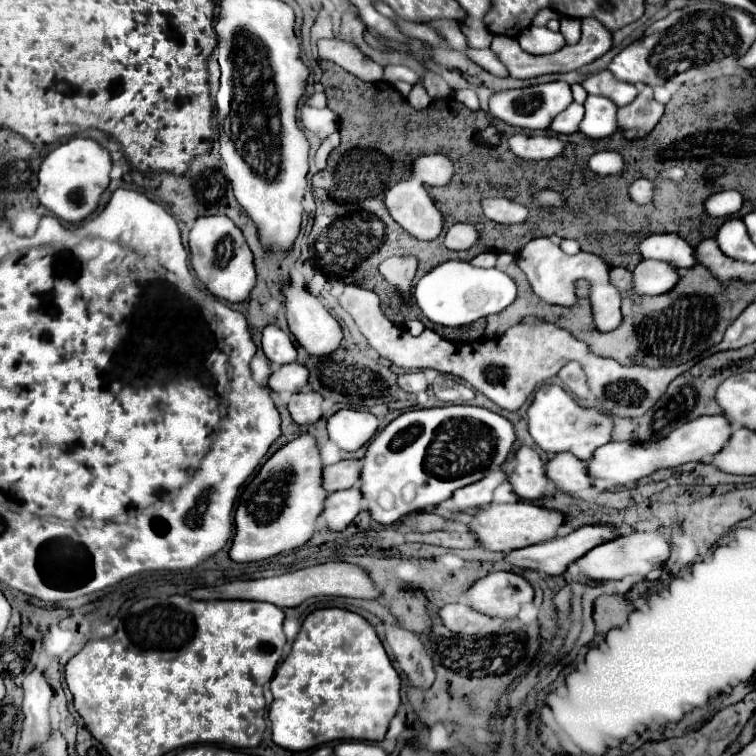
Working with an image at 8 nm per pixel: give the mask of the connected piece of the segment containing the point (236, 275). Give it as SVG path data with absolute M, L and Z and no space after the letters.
M225 215L199 217L189 231L189 249L191 249L191 265L197 273L197 279L207 287L209 293L231 303L241 303L249 297L257 277L253 267L253 253L247 247L243 233L235 227L235 223L229 217Z

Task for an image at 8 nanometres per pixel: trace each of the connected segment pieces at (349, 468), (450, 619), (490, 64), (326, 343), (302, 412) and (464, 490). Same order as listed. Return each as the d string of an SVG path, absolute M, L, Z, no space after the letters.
M349 459L349 461L339 461L335 465L325 467L325 489L333 493L333 491L341 491L357 485L359 465L361 463L357 459Z
M453 603L453 605L445 605L439 611L443 623L447 629L451 629L453 633L479 633L487 623L491 623L491 617L487 615L479 615L479 611L467 607L465 603Z
M467 49L469 59L473 59L477 65L481 65L483 69L491 71L493 75L507 75L507 69L503 67L503 63L499 63L499 59L495 59L495 53L491 49Z
M285 283L283 285L283 295L285 295L289 331L295 335L295 339L299 341L299 345L303 345L307 349L307 353L317 355L317 357L331 355L339 347L339 343L343 339L341 325L337 323L337 319L305 287L295 287L293 283Z
M301 391L293 393L289 399L289 413L295 423L311 425L321 419L321 401L323 397L317 391Z
M501 469L497 473L491 473L487 475L487 479L481 479L473 485L467 485L467 487L461 487L453 493L453 501L457 503L457 507L461 511L467 511L467 509L475 509L475 507L485 507L493 501L493 491L507 481L507 471Z

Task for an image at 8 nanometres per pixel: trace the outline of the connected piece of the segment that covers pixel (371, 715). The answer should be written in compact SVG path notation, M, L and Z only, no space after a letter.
M317 609L303 621L303 627L291 647L291 653L277 669L271 681L273 703L269 721L273 725L273 741L289 751L307 751L329 741L381 741L389 721L401 705L401 677L391 665L383 643L373 625L347 609Z

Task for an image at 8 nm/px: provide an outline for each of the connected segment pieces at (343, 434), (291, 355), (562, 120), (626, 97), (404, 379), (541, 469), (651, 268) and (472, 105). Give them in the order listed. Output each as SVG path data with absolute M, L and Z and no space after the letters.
M341 409L327 421L329 439L345 451L361 449L377 431L379 419L369 411Z
M267 325L263 329L263 353L267 355L271 369L279 368L297 359L297 349L289 333L279 329L277 325Z
M571 103L565 111L561 111L559 115L555 115L555 119L551 121L551 131L555 133L563 133L563 135L569 135L569 133L575 133L577 131L577 125L579 121L583 119L583 105L579 103Z
M607 69L599 71L599 73L591 75L591 77L587 77L581 85L591 95L603 95L603 97L611 99L617 107L629 105L637 97L637 87L635 85L615 79L613 73L607 71Z
M411 371L411 373L403 373L397 377L399 379L399 387L409 391L409 393L419 393L423 389L427 389L427 379L423 371Z
M521 447L515 457L519 459L519 465L509 475L509 483L513 485L513 491L519 497L529 497L531 501L541 499L549 485L549 479L545 475L545 463L529 447Z
M643 259L633 271L635 289L641 295L661 295L667 293L679 283L679 267L669 261Z
M463 89L463 91L455 91L455 99L461 101L463 105L467 105L469 109L477 111L479 109L479 99L475 95L475 91L469 91L469 89Z

